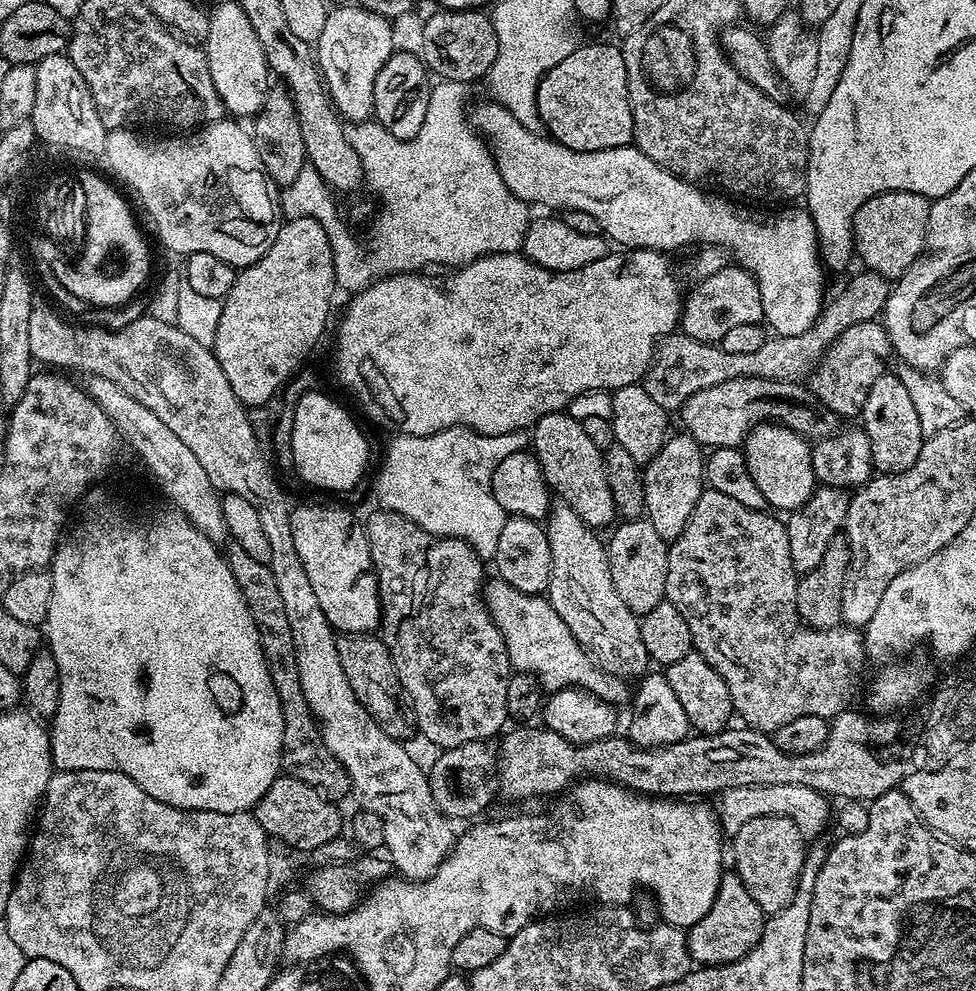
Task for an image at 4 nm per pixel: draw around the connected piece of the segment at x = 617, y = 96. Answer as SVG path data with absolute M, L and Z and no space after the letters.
M581 43L538 82L536 114L547 135L575 152L629 147L634 118L623 51L612 44Z

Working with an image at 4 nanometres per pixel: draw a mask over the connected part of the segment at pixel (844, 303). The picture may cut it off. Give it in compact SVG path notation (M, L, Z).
M860 270L860 273L820 310L820 317L797 336L777 336L765 339L754 354L726 354L715 343L695 340L683 334L673 334L660 341L652 365L644 373L642 381L646 394L665 410L678 410L698 390L718 386L739 376L757 376L763 380L787 380L800 382L816 367L825 350L850 326L858 322L877 319L883 313L889 281L876 272Z

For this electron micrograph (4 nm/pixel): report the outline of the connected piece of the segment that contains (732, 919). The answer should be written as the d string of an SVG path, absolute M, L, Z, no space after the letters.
M729 871L720 878L720 889L706 918L687 929L688 949L693 961L700 966L715 966L742 958L762 938L765 919L766 913L754 898L750 898L750 890L742 886L742 878L738 878L736 871Z

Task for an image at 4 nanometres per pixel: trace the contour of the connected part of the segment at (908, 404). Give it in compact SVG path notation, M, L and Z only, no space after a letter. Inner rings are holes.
M882 375L878 382L874 382L874 386L870 386L870 394L866 394L866 406L862 413L862 427L866 438L870 438L872 466L877 473L905 472L914 466L914 462L918 462L918 454L926 437L911 394L896 375Z

